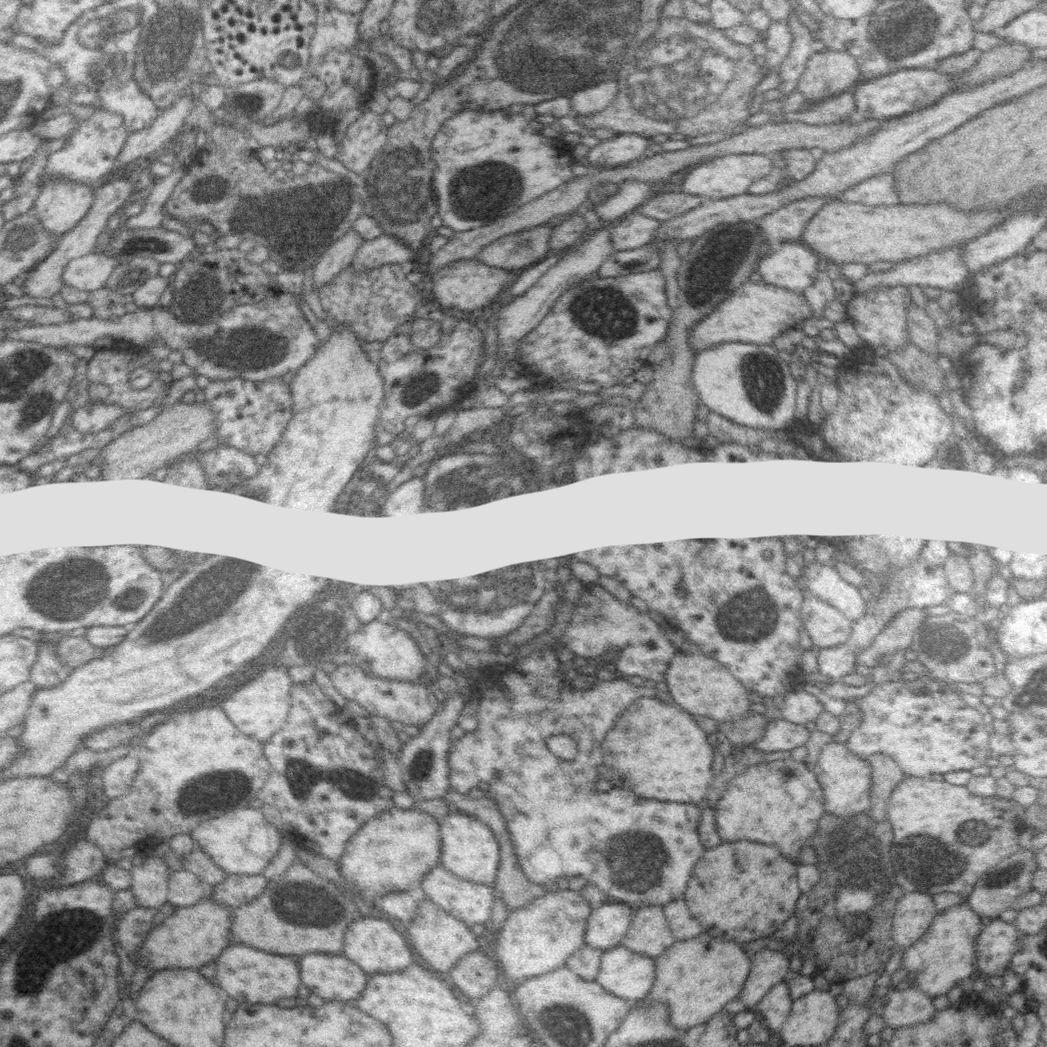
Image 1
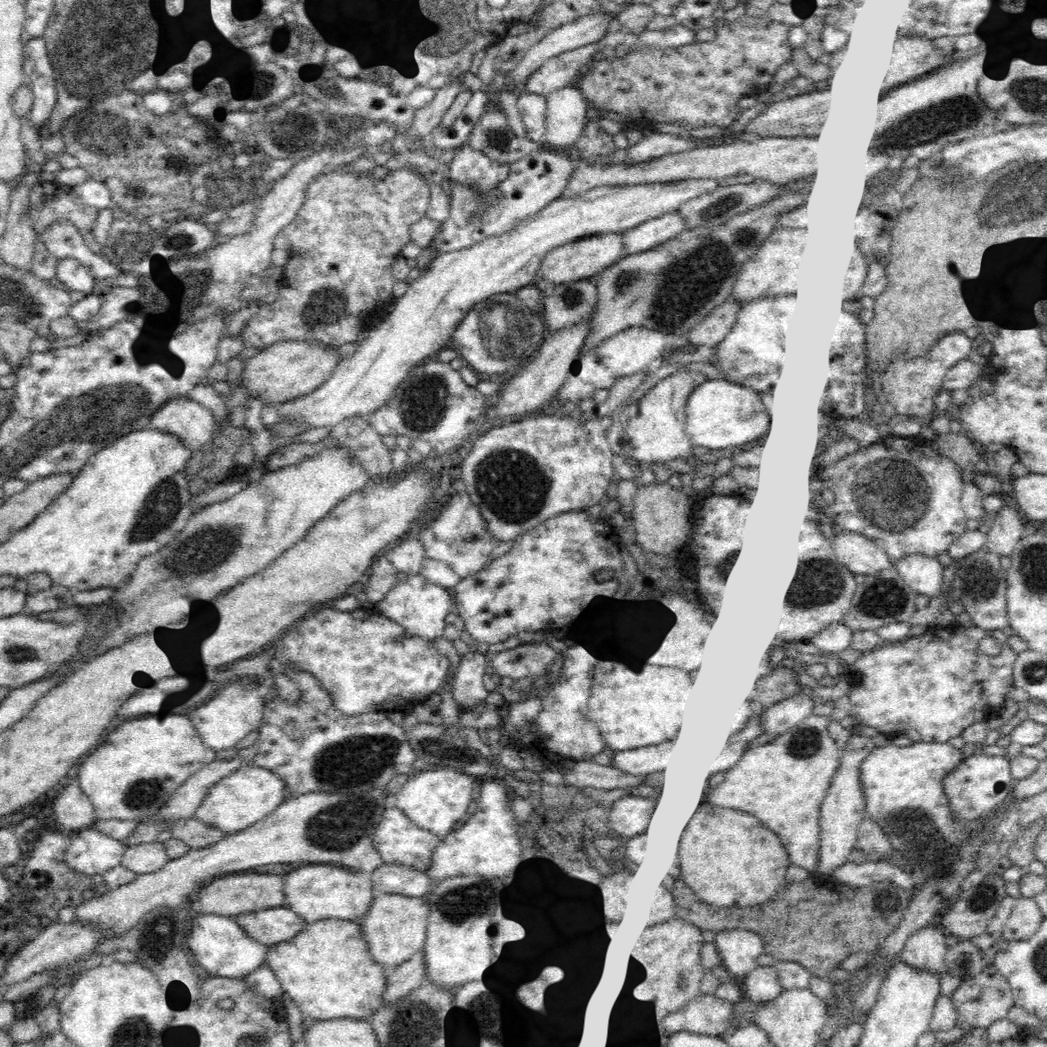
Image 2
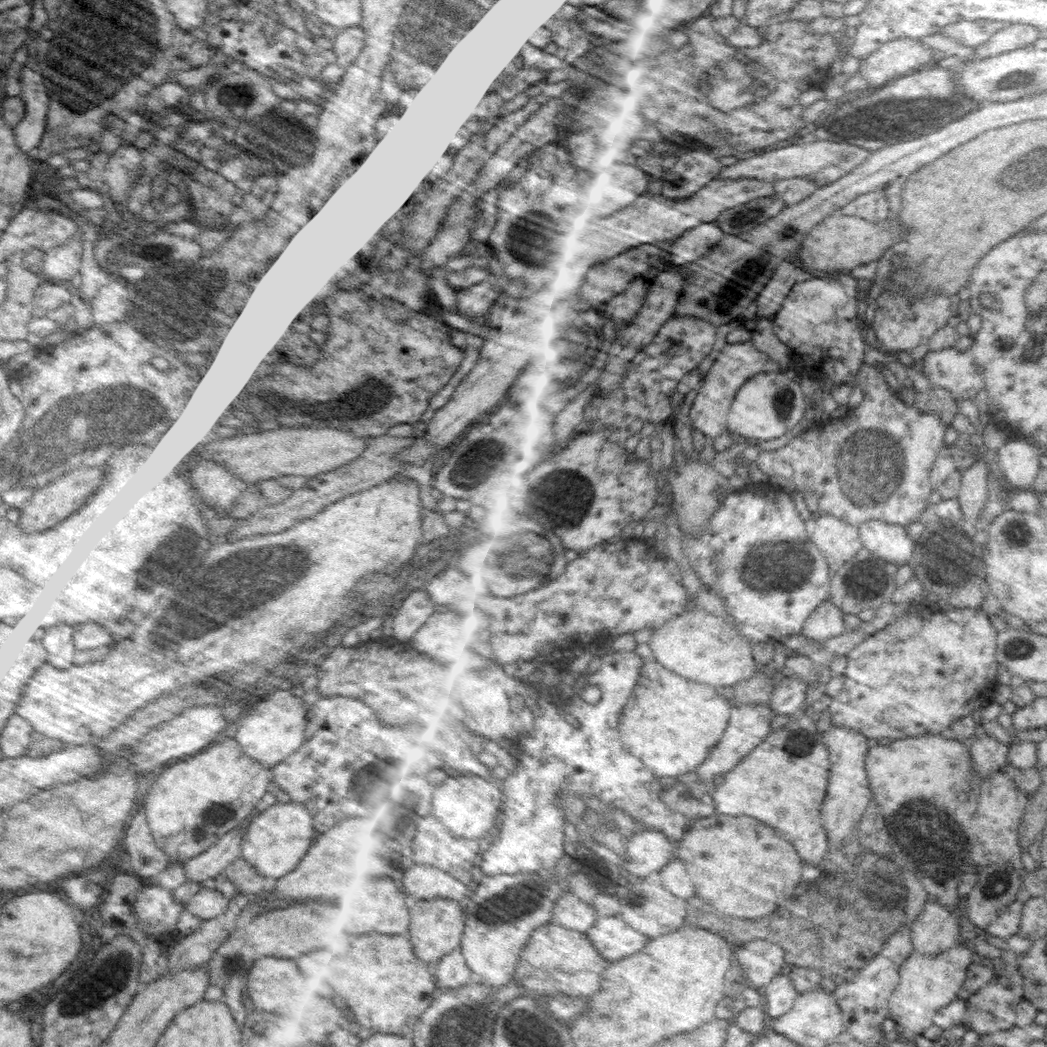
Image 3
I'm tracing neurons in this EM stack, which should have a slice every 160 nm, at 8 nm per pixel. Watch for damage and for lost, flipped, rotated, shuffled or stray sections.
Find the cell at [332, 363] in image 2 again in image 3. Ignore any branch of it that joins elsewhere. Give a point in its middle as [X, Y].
[303, 452]

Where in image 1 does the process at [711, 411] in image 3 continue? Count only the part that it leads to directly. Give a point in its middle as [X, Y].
[759, 309]

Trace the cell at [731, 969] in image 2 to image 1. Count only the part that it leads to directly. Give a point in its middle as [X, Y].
[768, 969]

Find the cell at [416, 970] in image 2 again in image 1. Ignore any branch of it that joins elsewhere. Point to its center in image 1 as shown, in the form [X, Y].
[476, 976]

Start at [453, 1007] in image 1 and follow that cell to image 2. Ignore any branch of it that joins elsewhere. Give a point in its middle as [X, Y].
[327, 970]

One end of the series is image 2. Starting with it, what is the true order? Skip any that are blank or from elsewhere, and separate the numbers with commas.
2, 3, 1

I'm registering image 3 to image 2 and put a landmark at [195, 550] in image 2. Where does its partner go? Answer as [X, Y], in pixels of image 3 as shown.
[225, 584]

